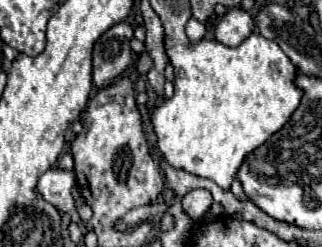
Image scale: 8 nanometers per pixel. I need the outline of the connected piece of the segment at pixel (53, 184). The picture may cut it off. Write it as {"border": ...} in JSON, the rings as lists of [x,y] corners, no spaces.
{"border":[[[57,167],[45,171],[37,183],[37,191],[47,203],[57,207],[61,213],[69,213],[71,221],[80,225],[81,219],[71,195],[73,187],[75,187],[75,173],[59,171]]]}

